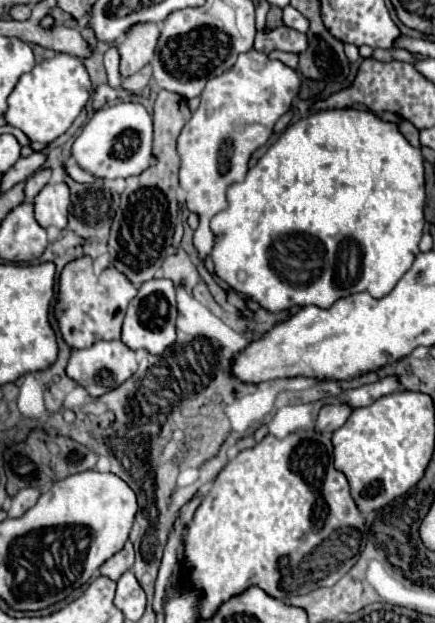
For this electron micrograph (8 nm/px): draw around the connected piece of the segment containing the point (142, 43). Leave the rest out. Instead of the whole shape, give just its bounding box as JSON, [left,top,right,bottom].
[117,24,159,76]

